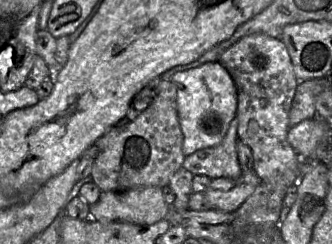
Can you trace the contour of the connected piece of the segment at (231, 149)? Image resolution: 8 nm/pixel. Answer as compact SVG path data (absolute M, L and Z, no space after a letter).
M235 117L219 145L200 149L186 156L182 167L193 175L205 175L210 179L240 177L242 169L237 154L237 129L238 120Z

